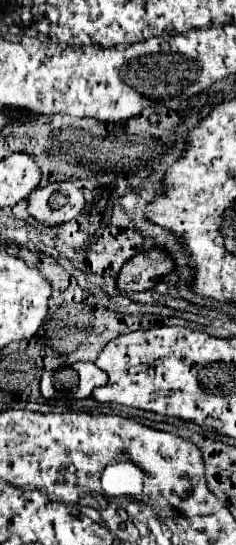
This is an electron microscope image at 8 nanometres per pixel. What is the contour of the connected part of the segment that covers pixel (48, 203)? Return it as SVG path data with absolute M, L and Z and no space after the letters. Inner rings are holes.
M71 180L41 186L27 200L29 212L51 226L73 220L85 208L85 196Z

